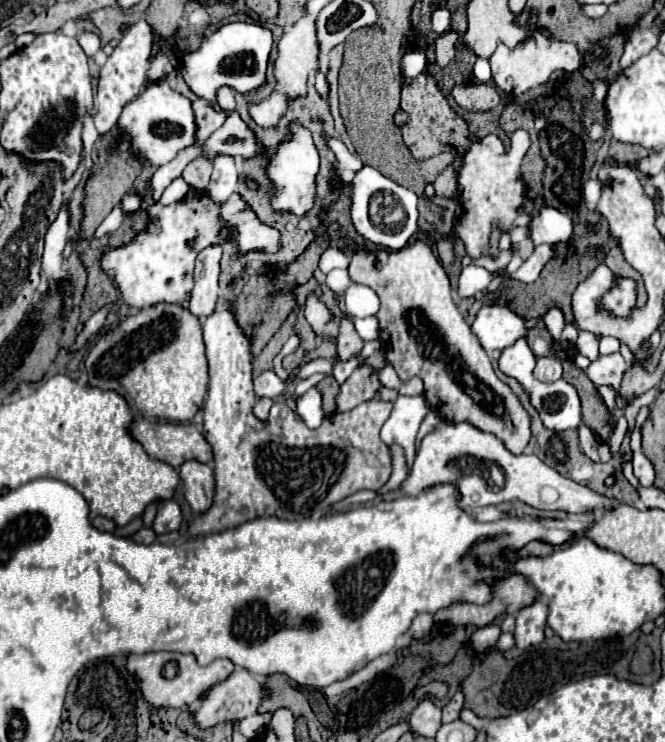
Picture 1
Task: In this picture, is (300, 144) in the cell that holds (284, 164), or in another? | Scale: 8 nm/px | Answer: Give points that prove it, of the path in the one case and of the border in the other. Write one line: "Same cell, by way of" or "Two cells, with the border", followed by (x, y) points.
Same cell, by way of (294, 154)

